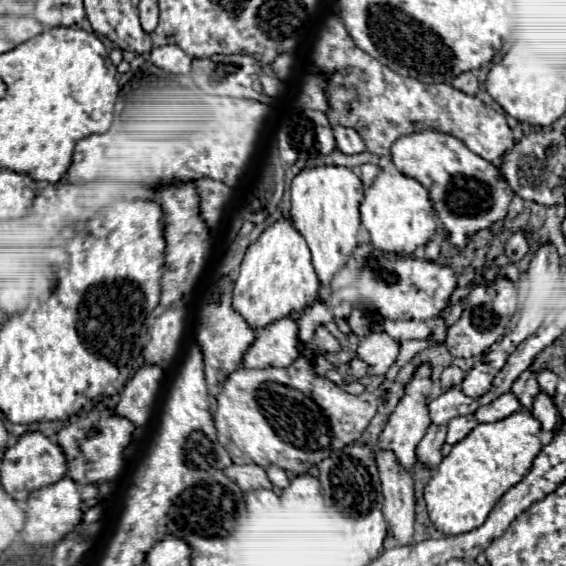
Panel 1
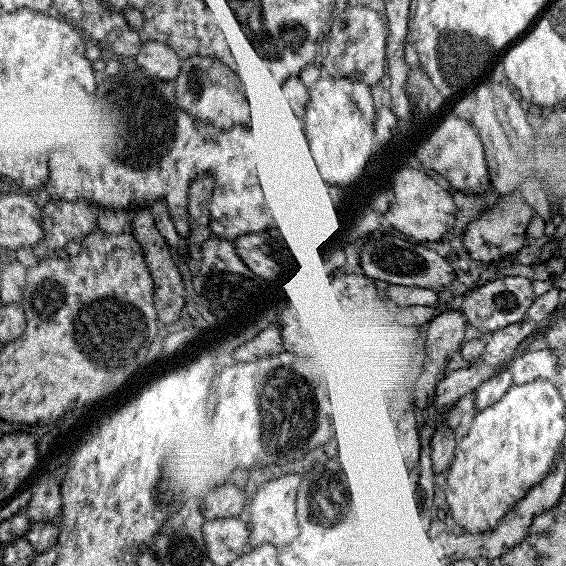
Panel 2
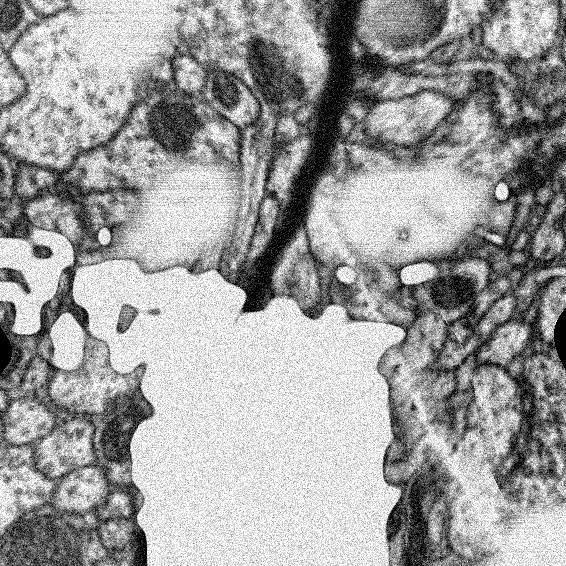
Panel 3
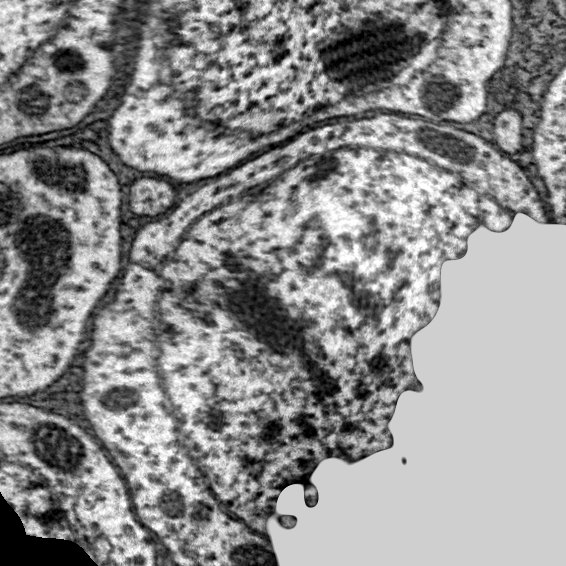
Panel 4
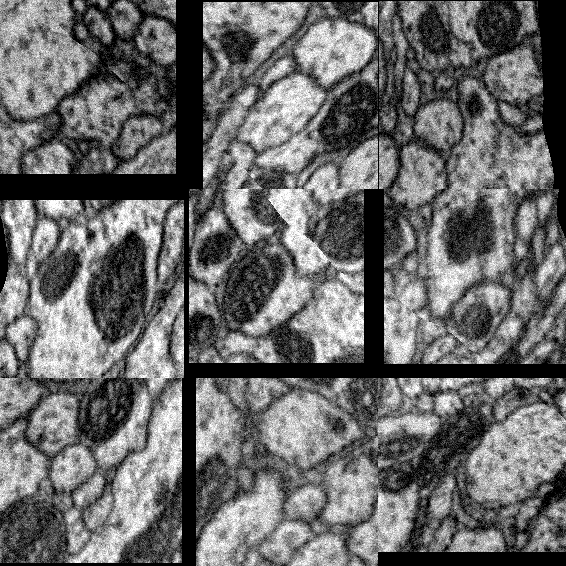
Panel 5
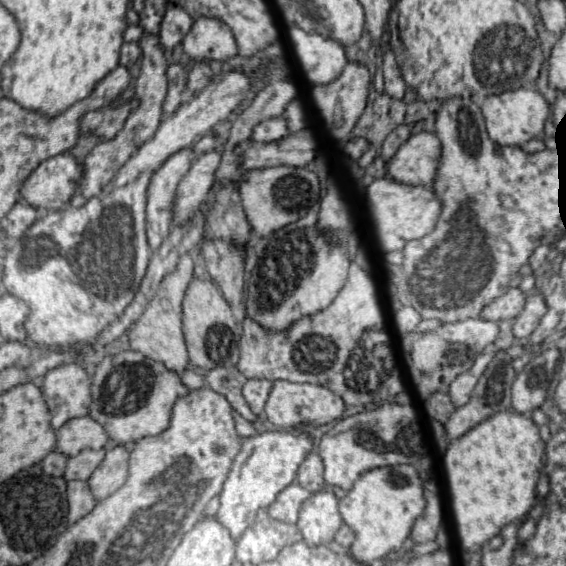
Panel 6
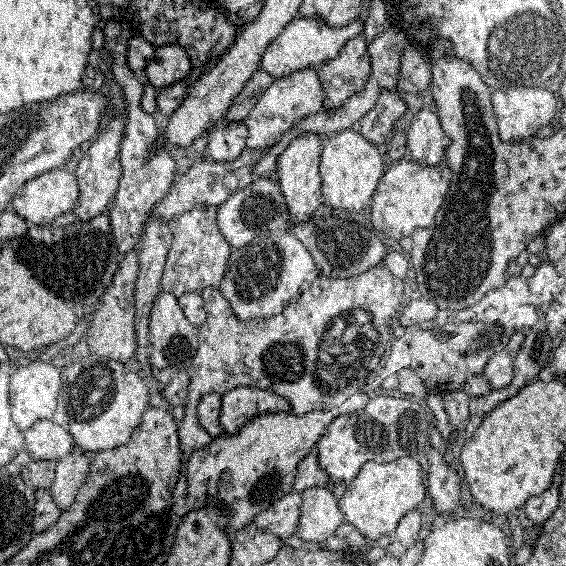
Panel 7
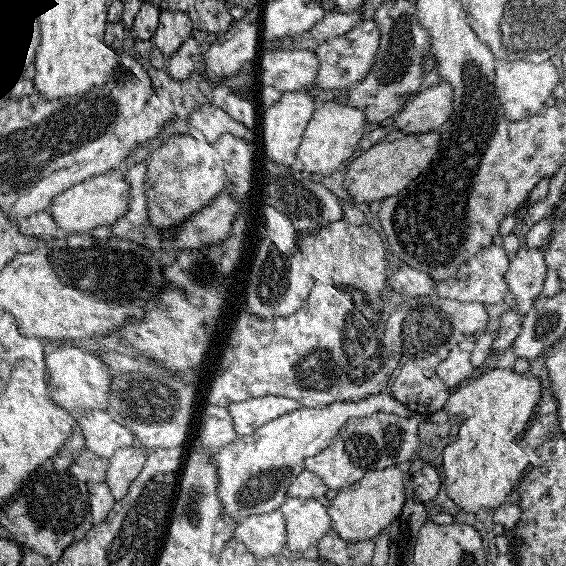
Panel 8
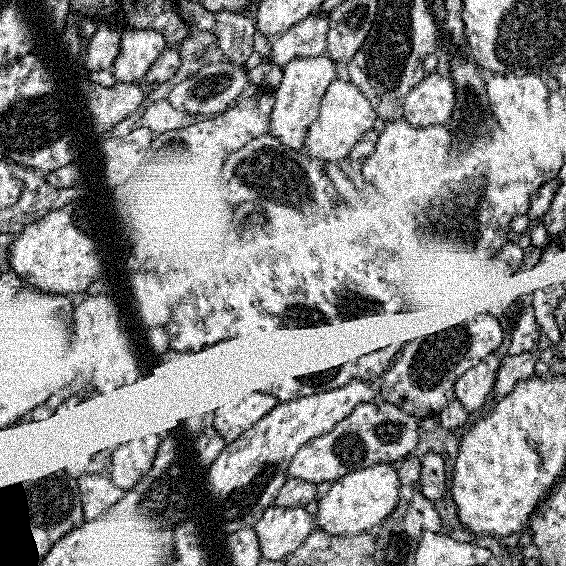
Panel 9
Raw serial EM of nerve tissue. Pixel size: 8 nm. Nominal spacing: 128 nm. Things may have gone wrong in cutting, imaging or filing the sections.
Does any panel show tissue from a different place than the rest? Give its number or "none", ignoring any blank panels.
4

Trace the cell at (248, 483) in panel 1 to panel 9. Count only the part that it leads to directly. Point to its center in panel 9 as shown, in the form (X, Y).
(297, 494)

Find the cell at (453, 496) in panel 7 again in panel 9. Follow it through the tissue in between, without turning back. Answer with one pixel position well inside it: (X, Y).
(434, 485)

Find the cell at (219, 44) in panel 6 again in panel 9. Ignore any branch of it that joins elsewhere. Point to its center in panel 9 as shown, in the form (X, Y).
(142, 48)

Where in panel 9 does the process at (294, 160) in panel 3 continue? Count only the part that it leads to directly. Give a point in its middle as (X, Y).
(306, 39)

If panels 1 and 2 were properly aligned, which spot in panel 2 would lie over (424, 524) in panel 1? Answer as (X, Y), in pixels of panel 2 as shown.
(442, 522)

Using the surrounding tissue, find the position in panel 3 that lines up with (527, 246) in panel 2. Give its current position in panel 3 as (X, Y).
(493, 211)

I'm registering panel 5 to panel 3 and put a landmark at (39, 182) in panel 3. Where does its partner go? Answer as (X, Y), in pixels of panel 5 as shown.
(23, 134)

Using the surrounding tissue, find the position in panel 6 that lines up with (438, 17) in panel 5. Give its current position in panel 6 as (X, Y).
(425, 54)

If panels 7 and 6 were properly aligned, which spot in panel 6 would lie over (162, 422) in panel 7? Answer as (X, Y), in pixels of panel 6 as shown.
(208, 408)

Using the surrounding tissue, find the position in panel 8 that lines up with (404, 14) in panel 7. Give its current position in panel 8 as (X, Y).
(409, 5)

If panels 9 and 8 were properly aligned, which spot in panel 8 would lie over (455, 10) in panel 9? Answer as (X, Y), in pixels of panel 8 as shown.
(462, 7)

